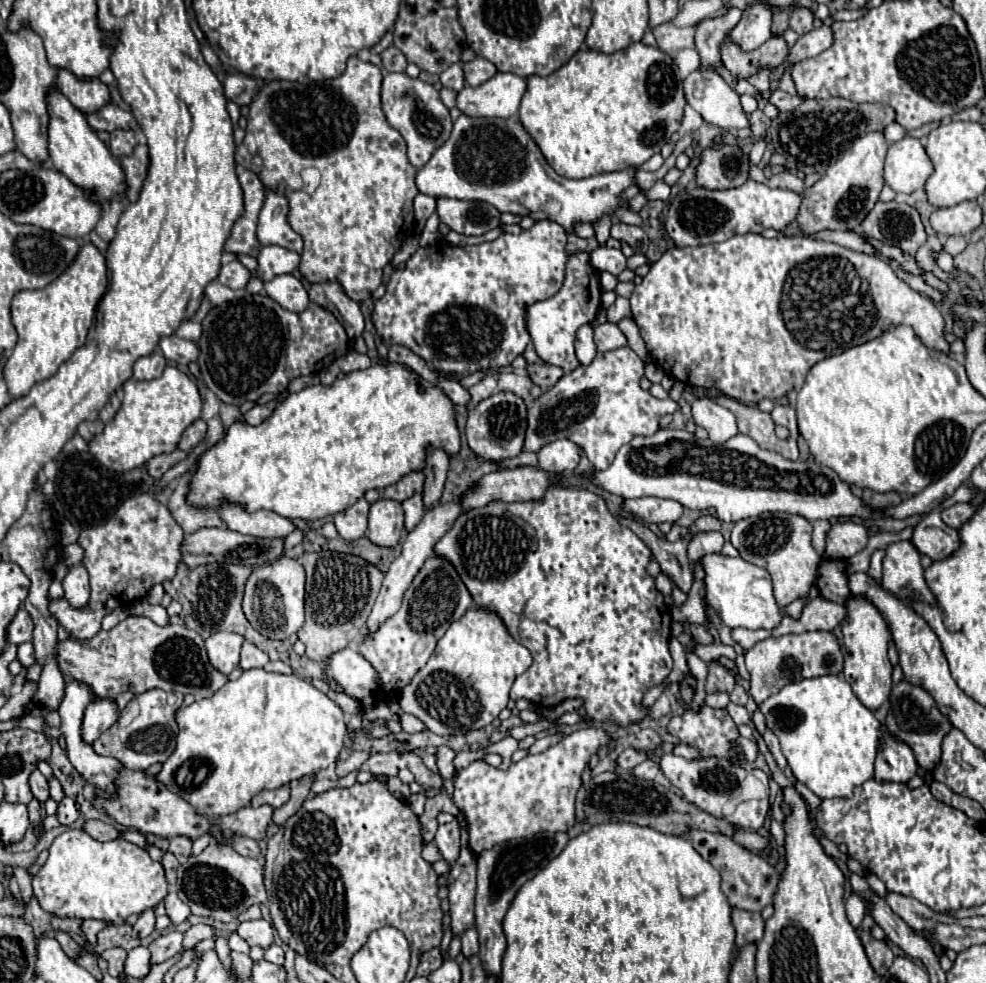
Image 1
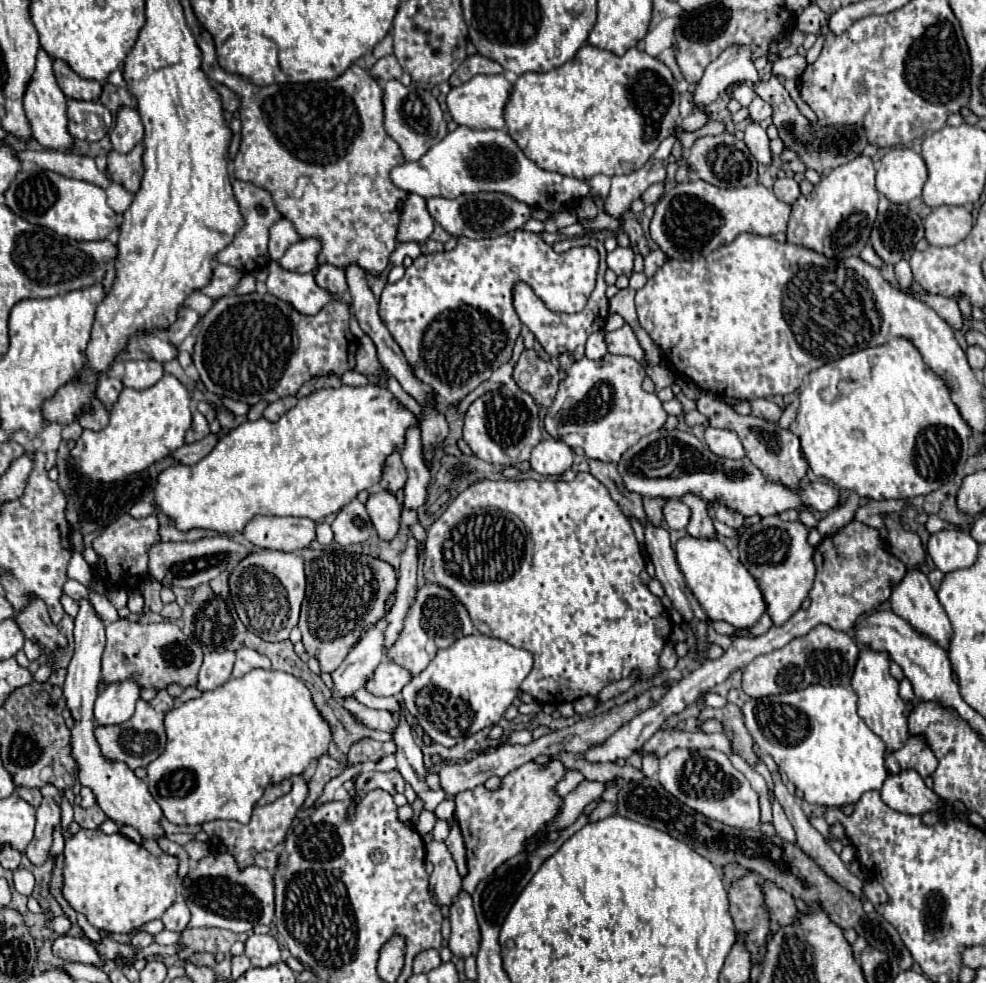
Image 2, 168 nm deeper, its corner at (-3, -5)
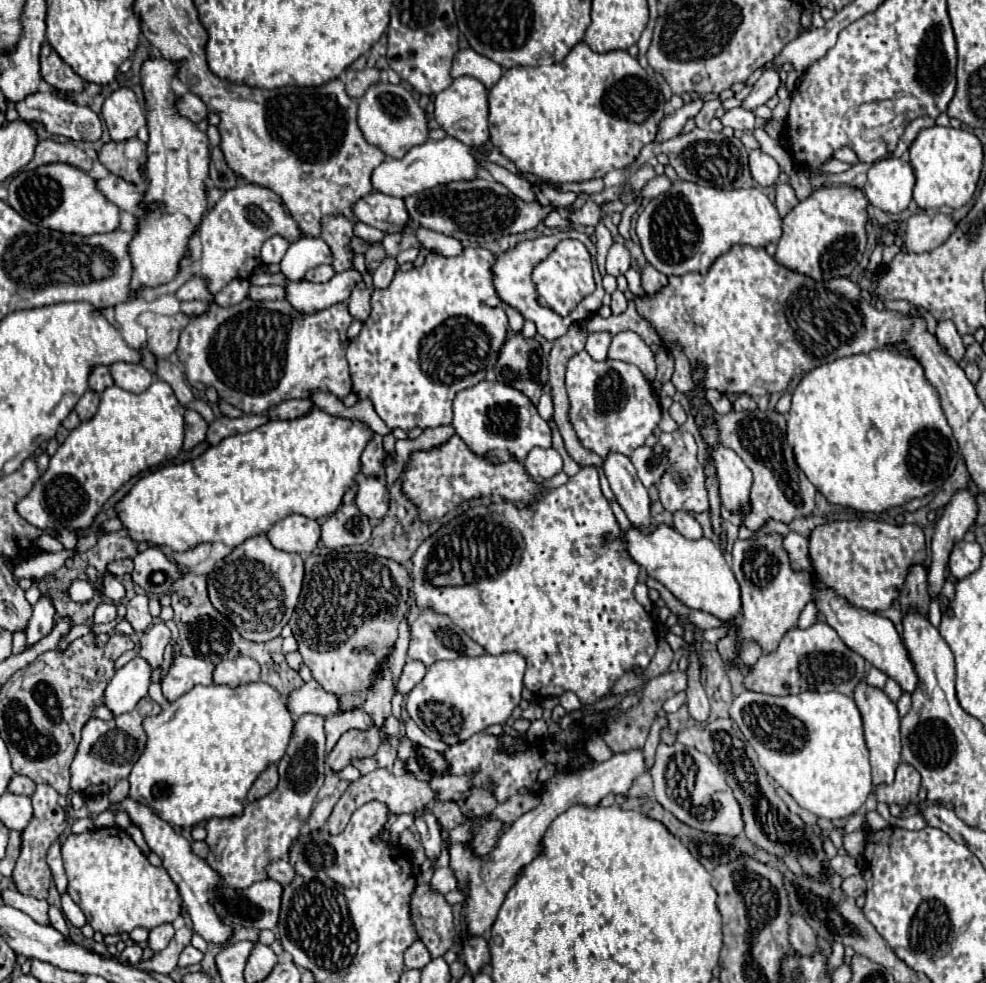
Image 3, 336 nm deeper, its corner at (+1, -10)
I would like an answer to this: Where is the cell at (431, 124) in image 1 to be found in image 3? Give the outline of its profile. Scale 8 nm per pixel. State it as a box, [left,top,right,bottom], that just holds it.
[357,79,429,159]

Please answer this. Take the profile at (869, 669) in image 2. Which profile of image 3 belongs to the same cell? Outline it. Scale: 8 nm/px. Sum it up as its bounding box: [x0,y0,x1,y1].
[855,681,901,787]

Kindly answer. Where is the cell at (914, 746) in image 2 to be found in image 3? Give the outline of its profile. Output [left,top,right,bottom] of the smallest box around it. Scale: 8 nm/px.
[875,763,919,807]

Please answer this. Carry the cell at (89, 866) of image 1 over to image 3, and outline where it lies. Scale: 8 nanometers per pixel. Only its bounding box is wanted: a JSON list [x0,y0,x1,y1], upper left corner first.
[61,825,183,935]

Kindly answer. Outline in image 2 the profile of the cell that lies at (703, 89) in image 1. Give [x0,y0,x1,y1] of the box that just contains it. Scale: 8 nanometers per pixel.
[745,124,771,164]

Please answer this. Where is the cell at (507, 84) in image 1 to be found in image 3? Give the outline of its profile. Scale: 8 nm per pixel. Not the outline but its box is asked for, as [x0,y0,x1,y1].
[435,77,489,147]

